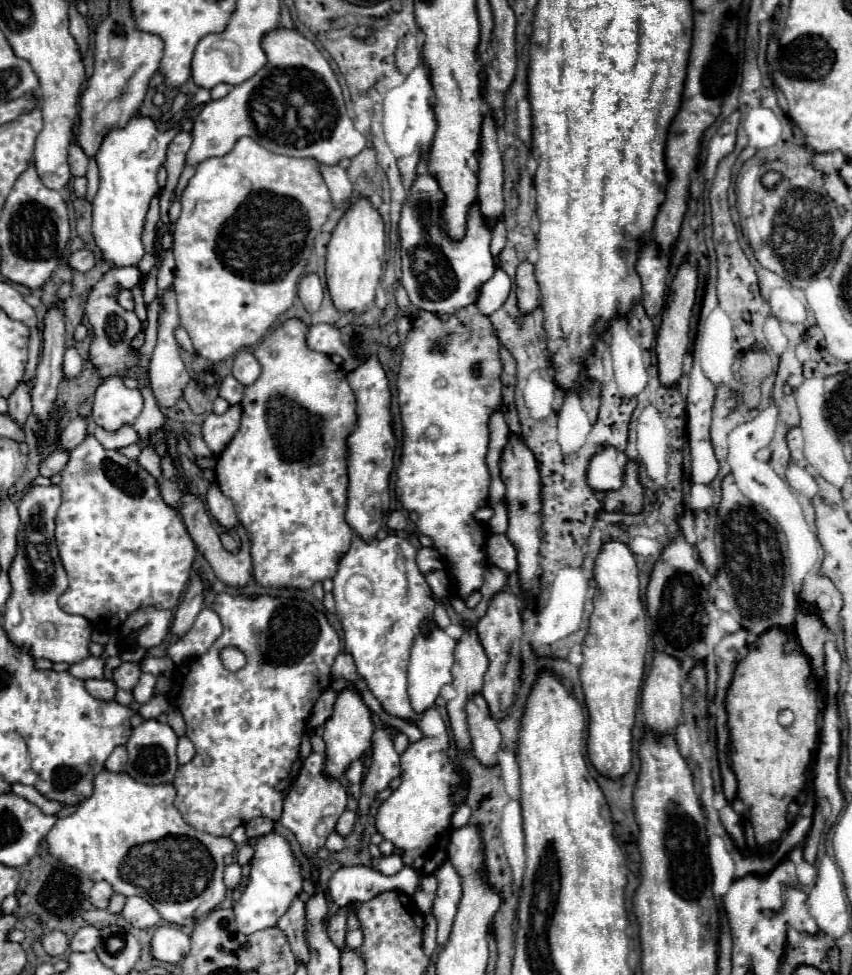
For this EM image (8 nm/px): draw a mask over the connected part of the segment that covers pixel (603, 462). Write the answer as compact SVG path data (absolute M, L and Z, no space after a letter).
M615 447L601 449L589 463L587 485L591 491L615 491L623 485L623 459Z

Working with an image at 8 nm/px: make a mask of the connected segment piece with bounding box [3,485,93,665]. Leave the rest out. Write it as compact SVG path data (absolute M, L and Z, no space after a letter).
M57 485L33 487L19 501L21 529L17 535L17 557L11 565L9 577L13 595L9 597L3 629L9 641L35 659L49 659L69 665L87 659L91 643L91 625L85 617L65 613L57 599L67 591L67 573L61 565L55 543L55 515L61 505L61 489Z

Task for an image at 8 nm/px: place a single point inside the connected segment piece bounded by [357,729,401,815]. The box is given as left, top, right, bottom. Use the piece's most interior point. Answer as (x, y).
(385, 767)

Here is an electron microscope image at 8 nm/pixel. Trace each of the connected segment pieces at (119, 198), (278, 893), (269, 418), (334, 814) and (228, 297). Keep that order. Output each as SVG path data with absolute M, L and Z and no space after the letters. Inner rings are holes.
M133 117L133 123L129 123L129 127L121 129L121 131L111 131L105 137L105 143L101 143L101 151L95 157L95 161L99 165L101 183L99 183L99 191L93 199L93 239L95 239L95 245L103 253L103 259L115 267L137 267L145 255L143 241L141 241L143 227L145 227L145 215L147 215L153 195L159 191L157 171L165 163L165 151L167 151L167 145L171 143L173 135L175 133L169 133L169 131L167 133L157 131L157 125L153 119Z
M277 831L251 837L247 843L253 847L253 857L251 857L251 873L249 873L249 883L241 895L241 899L235 903L235 919L237 919L237 929L243 935L251 935L261 929L275 927L279 917L291 907L291 903L301 895L303 891L303 875L301 875L301 861L293 853L289 841L279 835Z
M287 319L267 339L263 339L263 343L255 349L253 355L261 365L261 375L253 385L245 387L245 395L243 395L243 401L241 401L241 407L243 407L241 427L235 433L235 437L231 439L231 443L227 445L227 449L219 455L219 461L215 465L215 475L217 475L217 483L219 483L221 493L227 495L235 503L239 523L249 533L255 581L261 587L277 587L277 589L293 587L293 589L309 591L315 583L321 583L321 581L331 579L335 575L337 565L339 565L341 557L349 551L349 545L351 545L351 539L353 539L353 531L345 523L345 499L347 499L347 437L355 431L357 413L355 413L355 395L353 395L353 391L347 383L347 375L345 375L343 367L335 365L329 359L329 355L307 349L305 333L307 333L307 325L303 325L299 319ZM281 405L299 405L303 411L313 413L313 415L295 415L295 407L281 407Z
M311 753L305 761L303 767L293 781L289 793L283 799L283 813L281 813L281 825L291 829L307 857L315 857L317 847L321 847L329 835L329 831L335 829L337 819L345 811L347 805L347 793L343 785L337 779L329 779L325 773L325 757L319 753Z
M241 137L235 147L223 155L223 157L211 157L201 161L195 167L195 175L189 179L183 195L181 195L181 215L175 221L175 231L173 231L173 255L175 255L175 293L177 293L177 303L179 303L179 315L181 315L181 327L189 333L193 347L197 355L209 359L209 361L223 361L237 351L251 347L259 343L265 333L271 329L271 325L293 305L297 297L297 285L301 277L305 275L311 251L313 251L313 239L321 225L327 221L329 213L333 209L327 185L323 181L323 175L319 171L319 163L315 159L295 159L295 157L285 157L285 155L275 155L269 149L261 147L257 141L251 137Z

